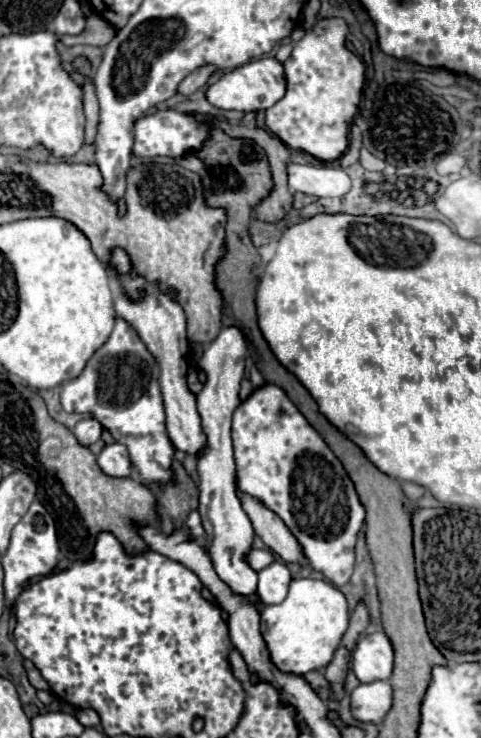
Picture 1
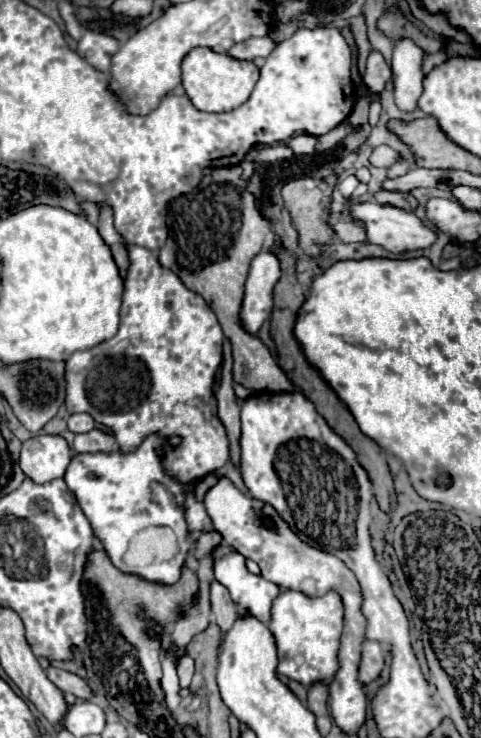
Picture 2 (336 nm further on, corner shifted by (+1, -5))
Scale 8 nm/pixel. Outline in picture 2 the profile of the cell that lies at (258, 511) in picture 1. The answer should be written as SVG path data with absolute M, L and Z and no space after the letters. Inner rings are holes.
M224 342L224 364L222 364L222 380L216 392L218 402L218 418L222 420L228 442L230 442L230 460L234 466L240 466L240 410L244 400L240 400L232 390L232 356L230 342Z

